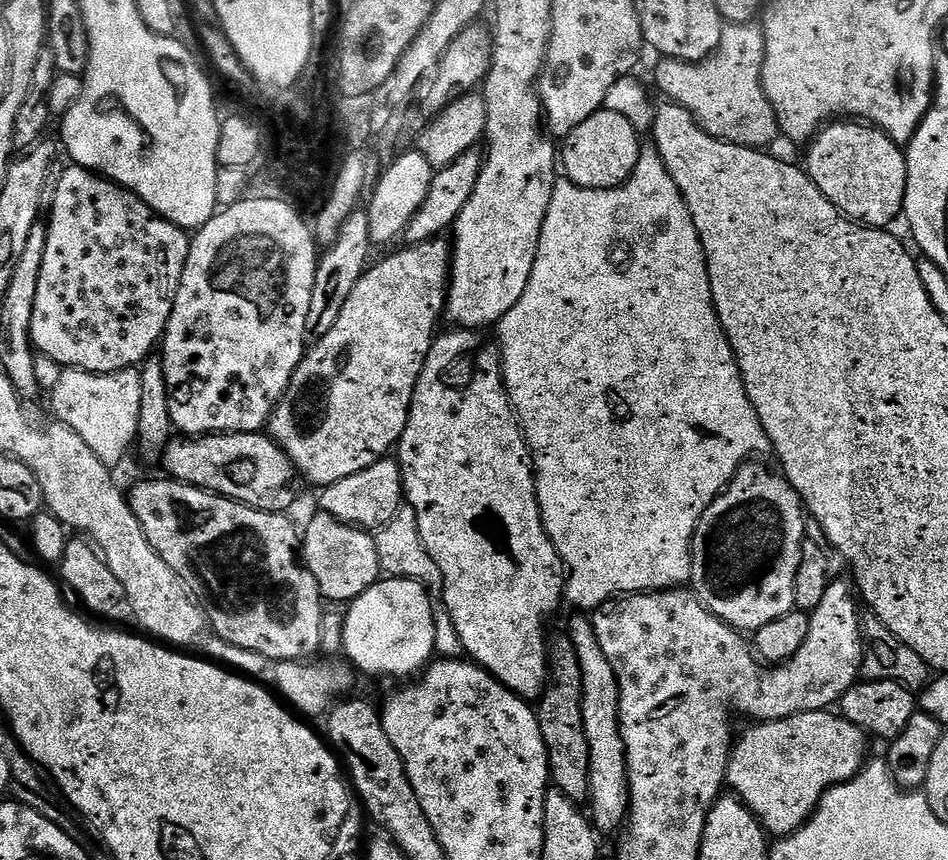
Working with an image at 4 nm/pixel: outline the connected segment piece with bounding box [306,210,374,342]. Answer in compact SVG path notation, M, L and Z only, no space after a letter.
M358 210L350 216L342 226L336 241L327 247L328 252L319 257L314 278L314 294L310 298L310 314L306 314L306 337L315 342L330 334L334 322L338 322L338 314L342 314L342 306L346 306L346 298L350 298L350 290L364 277L369 267L368 255L374 251L370 238L372 217L367 211Z

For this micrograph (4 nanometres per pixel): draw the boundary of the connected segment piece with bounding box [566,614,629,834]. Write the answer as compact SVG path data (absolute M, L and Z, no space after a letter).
M576 614L568 624L567 639L578 654L582 670L582 718L586 726L586 742L590 746L590 819L597 833L619 833L628 819L628 767L624 739L620 733L620 691L614 666L598 642L596 625L587 615Z

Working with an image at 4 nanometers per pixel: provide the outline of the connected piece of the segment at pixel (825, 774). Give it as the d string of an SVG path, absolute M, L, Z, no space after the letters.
M832 710L803 712L748 727L752 728L741 736L739 733L735 741L726 784L736 799L755 814L765 833L776 838L798 831L811 820L824 793L835 784L855 778L866 763L866 734Z

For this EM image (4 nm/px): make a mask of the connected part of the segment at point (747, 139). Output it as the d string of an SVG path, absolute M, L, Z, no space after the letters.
M759 23L728 24L715 52L703 64L661 59L656 68L656 84L663 99L685 108L706 134L728 144L764 150L780 136L780 127L762 82L765 50L764 30Z

